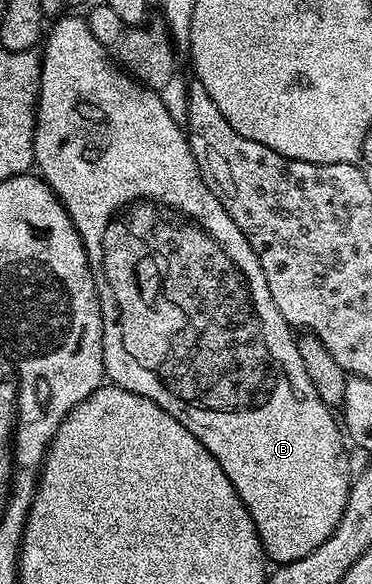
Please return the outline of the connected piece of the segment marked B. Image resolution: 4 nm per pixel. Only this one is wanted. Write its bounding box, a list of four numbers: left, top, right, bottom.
[33,16,353,563]

